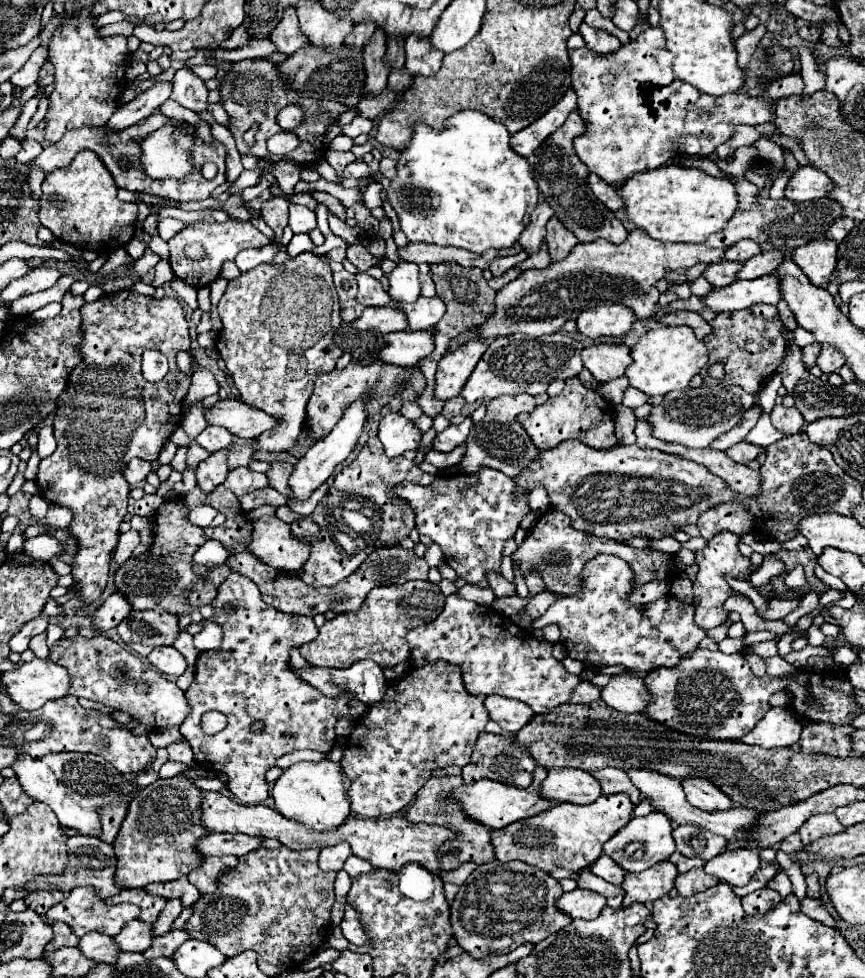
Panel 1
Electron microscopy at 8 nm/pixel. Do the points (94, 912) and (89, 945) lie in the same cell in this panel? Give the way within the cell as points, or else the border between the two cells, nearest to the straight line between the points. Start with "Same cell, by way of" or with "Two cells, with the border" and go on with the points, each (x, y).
Two cells, with the border (80, 938), (84, 937), (84, 935), (87, 935), (88, 933), (91, 933), (92, 931), (105, 933), (107, 936), (112, 936), (114, 938)

